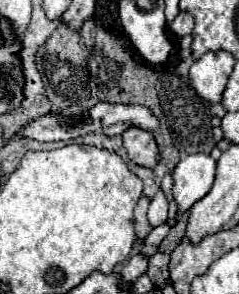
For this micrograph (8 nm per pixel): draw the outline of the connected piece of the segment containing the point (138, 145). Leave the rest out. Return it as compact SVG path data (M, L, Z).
M129 127L123 131L123 145L129 153L129 159L143 167L153 167L157 163L157 143L151 131L145 131L141 127Z

